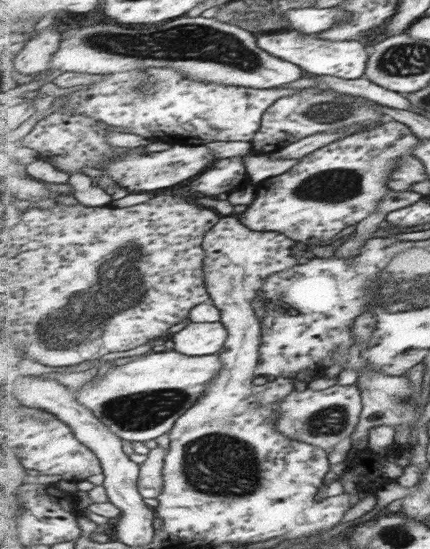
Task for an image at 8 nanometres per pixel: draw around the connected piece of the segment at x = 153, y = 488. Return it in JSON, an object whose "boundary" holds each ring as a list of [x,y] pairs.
{"boundary":[[[156,447],[149,451],[147,459],[140,466],[140,476],[138,479],[139,491],[143,497],[158,498],[164,488],[164,463],[170,448]]]}

